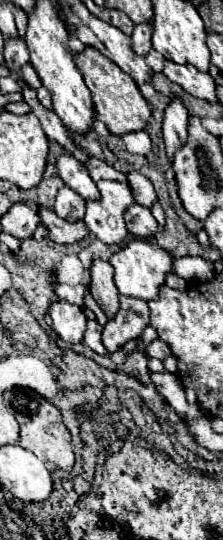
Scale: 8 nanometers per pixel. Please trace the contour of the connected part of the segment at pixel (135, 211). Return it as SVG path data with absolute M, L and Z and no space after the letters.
M131 205L125 213L125 223L129 233L141 237L141 239L153 239L159 233L159 225L155 217L151 215L151 209L143 205Z

